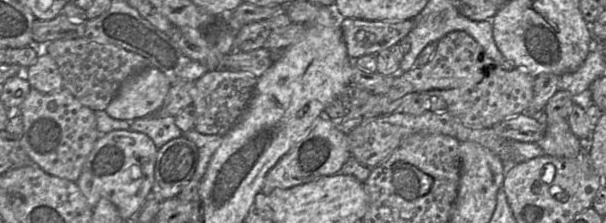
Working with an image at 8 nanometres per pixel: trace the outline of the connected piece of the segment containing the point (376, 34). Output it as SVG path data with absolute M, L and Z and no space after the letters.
M342 19L341 29L347 54L354 61L364 55L389 49L405 38L414 26L414 20L401 22Z

